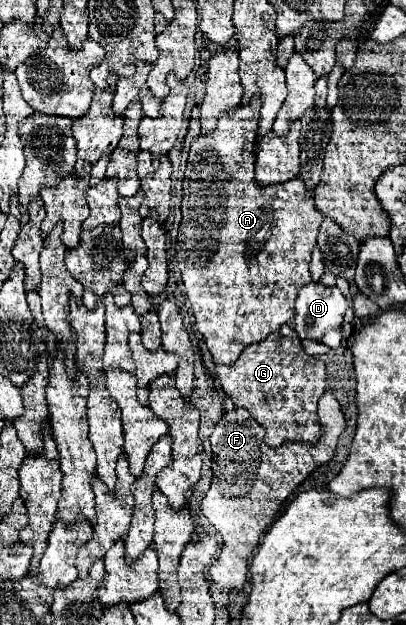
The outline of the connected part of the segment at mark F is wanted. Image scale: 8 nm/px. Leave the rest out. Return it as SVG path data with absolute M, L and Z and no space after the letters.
M325 392L319 398L317 414L319 424L323 426L323 436L315 446L285 442L281 444L281 448L269 448L263 442L263 428L255 420L249 420L249 412L245 412L243 408L229 408L217 422L209 438L213 448L213 480L209 492L201 502L201 510L221 534L223 542L219 556L209 570L213 582L219 588L243 590L249 558L255 554L261 538L273 524L285 500L315 468L335 456L337 438L345 428L345 416L331 392Z

